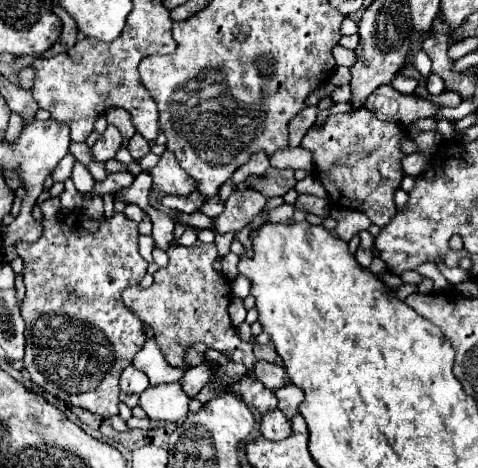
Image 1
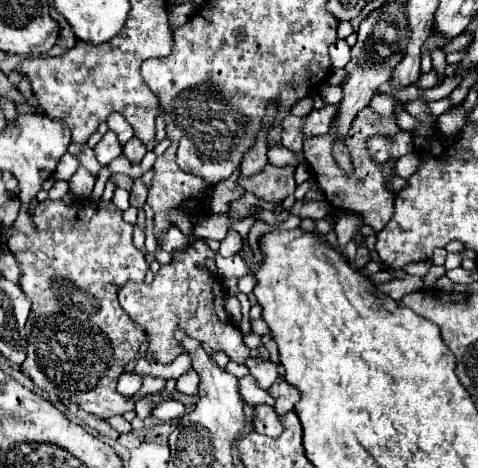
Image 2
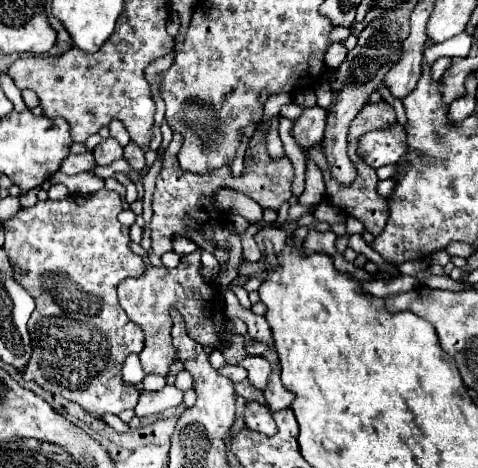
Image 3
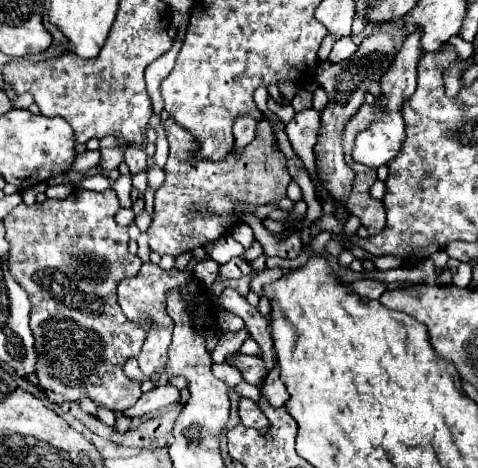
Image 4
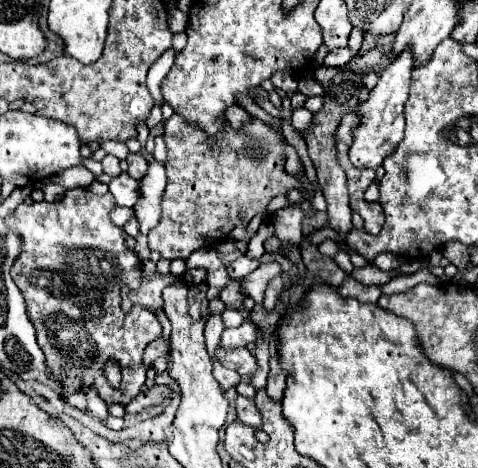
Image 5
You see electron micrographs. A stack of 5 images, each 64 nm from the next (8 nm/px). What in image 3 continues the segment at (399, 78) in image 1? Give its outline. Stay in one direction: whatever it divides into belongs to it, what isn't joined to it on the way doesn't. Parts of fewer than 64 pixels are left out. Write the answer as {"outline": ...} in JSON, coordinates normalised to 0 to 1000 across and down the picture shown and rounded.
{"outline":[[[923,122],[902,139],[902,162],[908,173],[921,173],[931,150],[944,139],[944,122]]]}

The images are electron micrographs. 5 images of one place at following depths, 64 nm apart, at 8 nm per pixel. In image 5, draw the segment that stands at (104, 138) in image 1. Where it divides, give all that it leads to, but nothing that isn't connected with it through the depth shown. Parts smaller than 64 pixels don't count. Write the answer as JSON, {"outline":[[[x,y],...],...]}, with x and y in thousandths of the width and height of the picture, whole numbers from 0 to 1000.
{"outline":[[[222,329],[218,342],[213,342],[213,359],[218,359],[222,372],[230,372],[238,380],[238,376],[251,372],[251,342],[243,333],[234,333],[234,329]]]}

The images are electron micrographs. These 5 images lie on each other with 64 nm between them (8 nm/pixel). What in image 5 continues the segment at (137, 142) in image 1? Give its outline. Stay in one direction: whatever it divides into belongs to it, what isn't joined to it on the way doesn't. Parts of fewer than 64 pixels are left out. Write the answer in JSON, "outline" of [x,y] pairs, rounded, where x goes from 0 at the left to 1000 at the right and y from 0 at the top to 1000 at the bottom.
{"outline":[[[293,321],[293,325],[285,325],[285,329],[268,329],[264,346],[268,346],[268,372],[272,372],[276,380],[293,385],[293,380],[305,372],[310,346],[305,346],[305,338],[301,338],[301,325],[297,325],[297,321]]]}

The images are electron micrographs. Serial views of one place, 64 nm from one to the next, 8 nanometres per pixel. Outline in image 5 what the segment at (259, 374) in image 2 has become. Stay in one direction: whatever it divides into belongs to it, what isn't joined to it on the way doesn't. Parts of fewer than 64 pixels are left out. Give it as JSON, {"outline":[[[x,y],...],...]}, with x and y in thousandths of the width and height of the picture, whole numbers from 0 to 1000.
{"outline":[[[452,744],[452,765],[473,782],[473,786],[485,786],[494,791],[506,812],[519,812],[536,799],[540,791],[540,774],[531,765],[531,756],[523,756],[515,744],[498,744],[498,748],[485,748],[485,752],[473,752],[473,748],[460,748]]]}

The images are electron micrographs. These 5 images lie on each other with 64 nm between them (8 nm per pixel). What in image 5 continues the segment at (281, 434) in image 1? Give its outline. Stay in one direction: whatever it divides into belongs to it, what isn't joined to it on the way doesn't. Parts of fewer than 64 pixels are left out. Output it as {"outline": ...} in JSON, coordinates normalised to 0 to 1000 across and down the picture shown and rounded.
{"outline":[[[498,846],[494,850],[494,880],[498,880],[498,897],[515,910],[527,910],[527,915],[544,915],[548,906],[548,889],[540,880],[540,872],[531,868],[531,855],[519,855],[510,846]]]}

